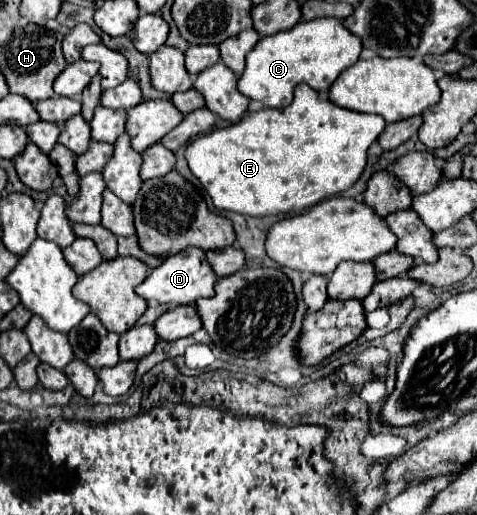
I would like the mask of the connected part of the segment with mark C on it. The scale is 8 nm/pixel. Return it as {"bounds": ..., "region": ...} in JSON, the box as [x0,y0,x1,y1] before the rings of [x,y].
{"bounds":[239,17,363,109],"region":[[[323,17],[323,19],[315,19],[315,21],[301,21],[297,23],[293,29],[287,31],[279,31],[275,35],[263,37],[247,55],[247,67],[243,71],[243,75],[239,77],[239,91],[243,95],[247,95],[249,99],[257,99],[263,101],[267,107],[275,107],[281,109],[285,105],[291,103],[293,99],[293,89],[297,83],[307,83],[309,87],[317,89],[317,91],[327,91],[331,87],[331,83],[339,77],[339,73],[347,67],[351,67],[359,55],[363,51],[361,39],[355,37],[355,33],[347,31],[347,27],[335,19],[335,17]]]}

